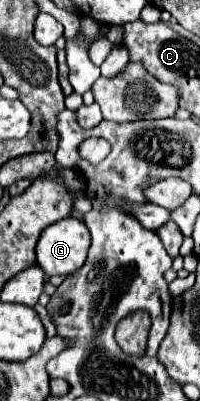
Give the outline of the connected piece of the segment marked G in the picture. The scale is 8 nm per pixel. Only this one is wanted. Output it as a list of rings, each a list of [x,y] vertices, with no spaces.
[[[67,216],[41,232],[37,264],[47,276],[69,276],[83,266],[91,236],[83,220]]]

